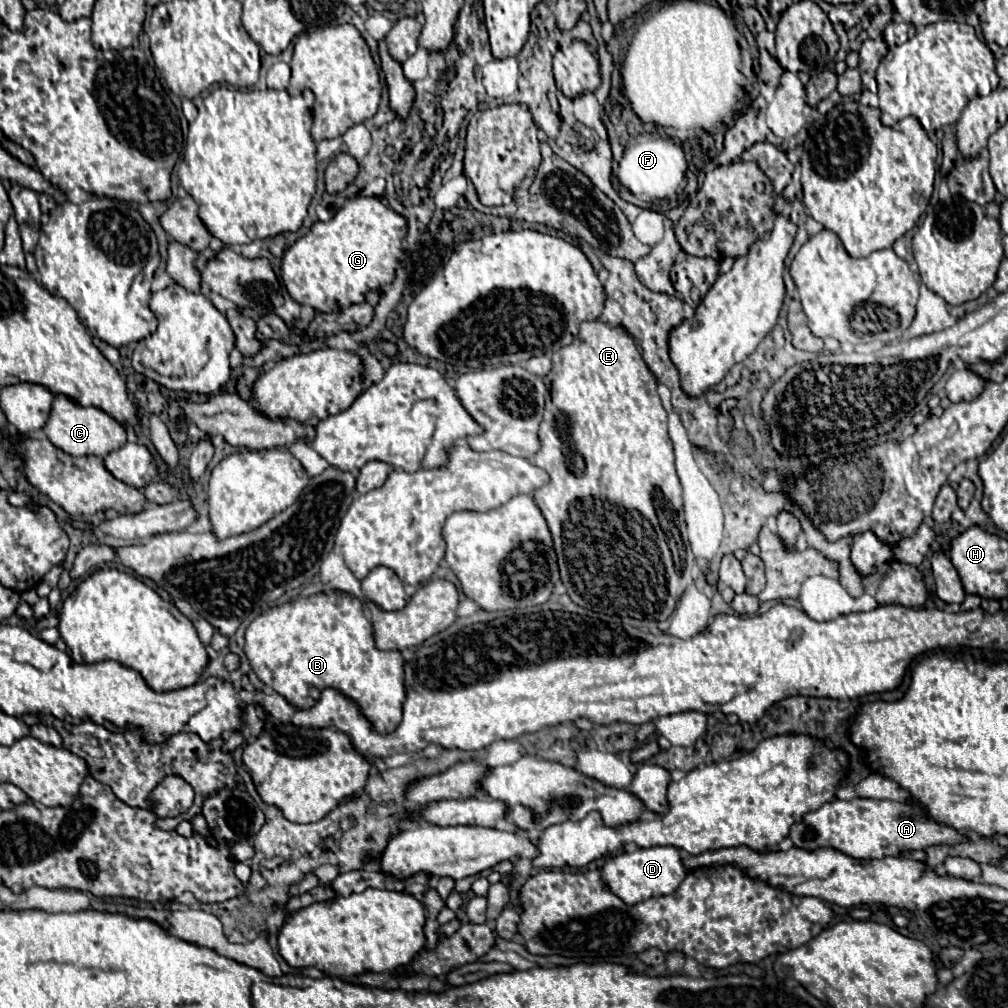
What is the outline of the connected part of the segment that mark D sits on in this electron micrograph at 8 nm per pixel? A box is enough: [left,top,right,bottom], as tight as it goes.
[600,846,686,904]

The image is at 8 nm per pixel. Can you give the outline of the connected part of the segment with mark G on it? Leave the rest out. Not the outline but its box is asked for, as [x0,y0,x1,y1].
[282,196,408,314]

